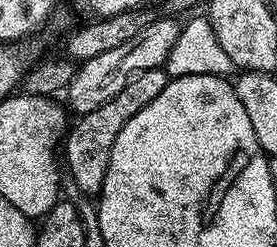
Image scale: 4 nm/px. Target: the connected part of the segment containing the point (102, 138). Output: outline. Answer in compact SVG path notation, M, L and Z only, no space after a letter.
M164 67L146 69L129 81L126 89L122 93L114 93L106 105L98 105L94 113L86 113L79 116L69 126L66 138L62 143L62 159L66 164L66 171L72 177L72 183L84 197L99 196L102 185L106 181L106 169L110 165L110 149L114 149L114 141L118 141L118 133L122 133L122 125L134 117L134 113L139 113L141 109L146 109L162 89L166 89L170 76Z

